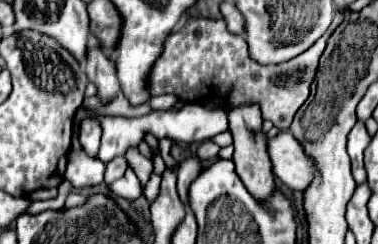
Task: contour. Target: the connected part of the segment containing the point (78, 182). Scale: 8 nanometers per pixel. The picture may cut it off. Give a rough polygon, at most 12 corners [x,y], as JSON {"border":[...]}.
{"border":[[72,137],[64,178],[73,187],[103,183],[105,163]]}

